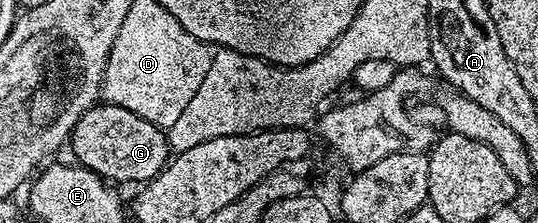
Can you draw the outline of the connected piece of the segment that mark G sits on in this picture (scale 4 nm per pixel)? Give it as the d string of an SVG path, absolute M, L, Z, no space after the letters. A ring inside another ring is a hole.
M104 101L84 111L73 126L71 147L80 166L94 171L110 184L137 183L144 185L158 175L171 158L166 132L151 121L143 121L131 109L117 107Z

